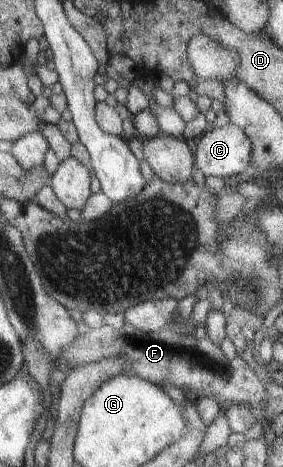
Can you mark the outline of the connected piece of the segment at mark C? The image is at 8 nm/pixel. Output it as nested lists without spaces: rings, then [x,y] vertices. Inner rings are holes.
[[[233,122],[220,128],[211,127],[205,135],[197,140],[195,152],[195,167],[200,169],[205,176],[228,178],[239,175],[250,169],[252,161],[252,143],[249,143],[245,131]]]

